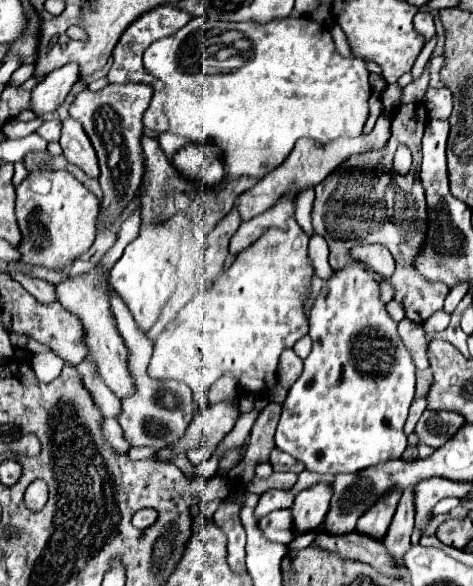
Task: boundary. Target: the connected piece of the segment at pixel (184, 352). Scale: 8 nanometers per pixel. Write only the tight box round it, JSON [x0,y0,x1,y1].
[147,217,313,409]

